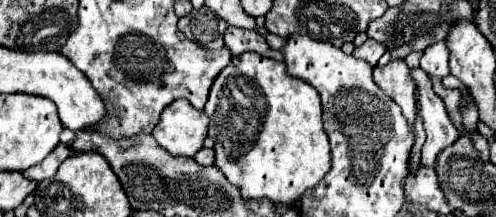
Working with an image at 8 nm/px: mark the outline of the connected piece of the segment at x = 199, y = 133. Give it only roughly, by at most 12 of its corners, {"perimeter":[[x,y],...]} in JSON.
{"perimeter":[[185,98],[171,102],[153,128],[175,156],[195,156],[209,118]]}

